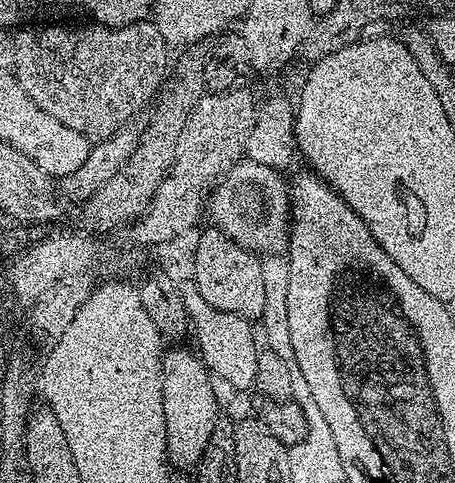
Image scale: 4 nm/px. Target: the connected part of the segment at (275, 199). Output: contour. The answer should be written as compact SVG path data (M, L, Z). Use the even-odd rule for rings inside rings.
M243 159L230 168L225 178L214 186L208 198L208 213L214 216L213 228L252 253L287 252L290 243L290 190L288 181L277 168Z

